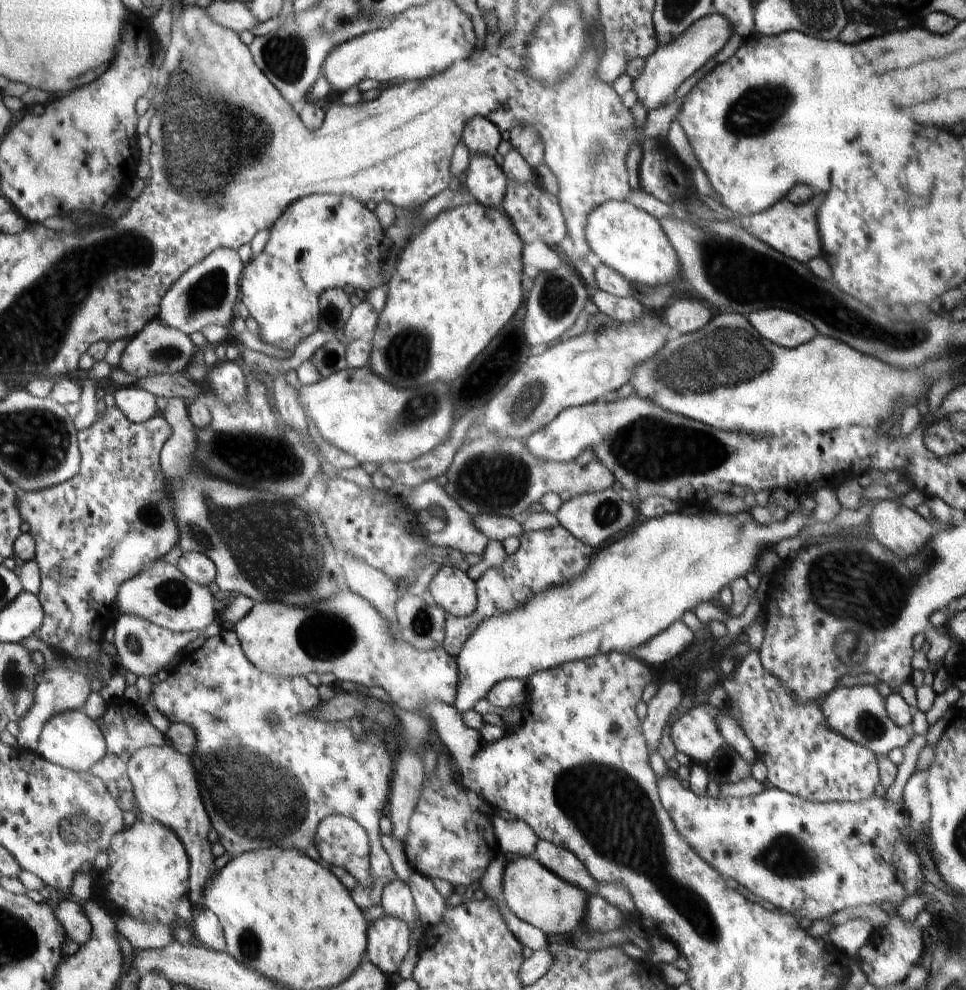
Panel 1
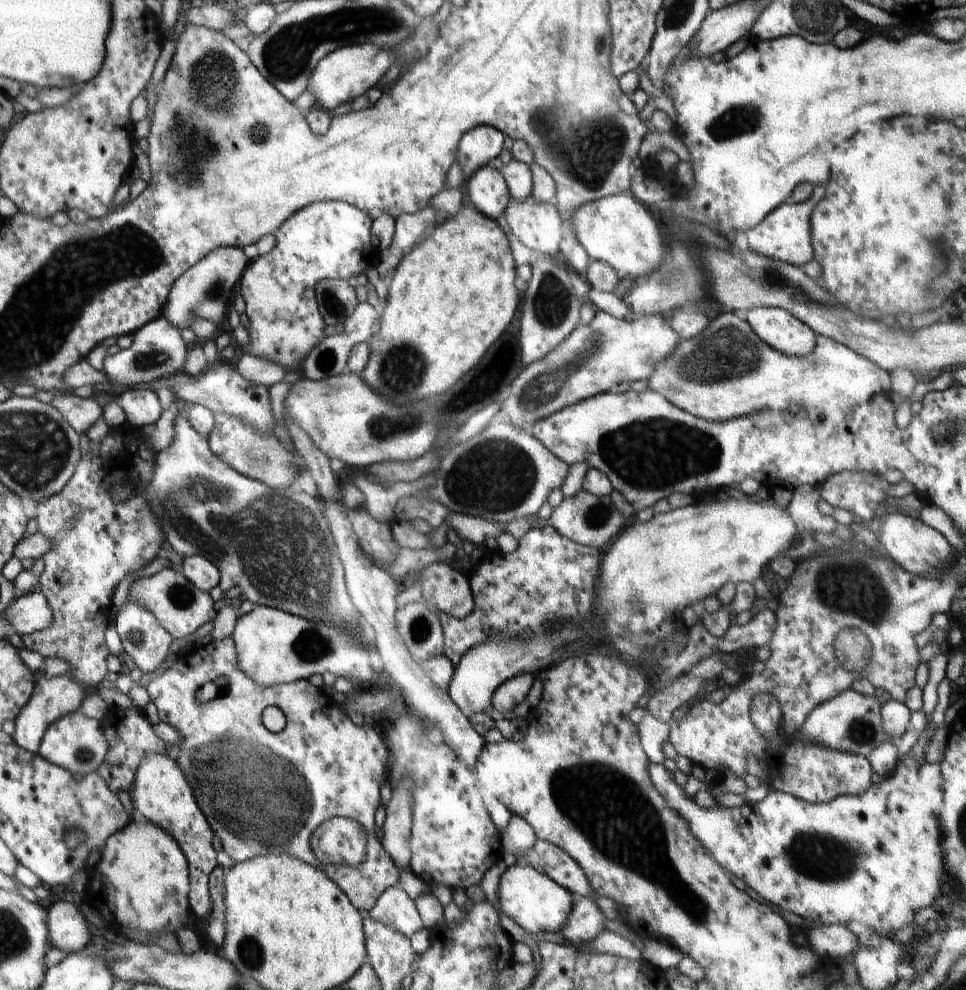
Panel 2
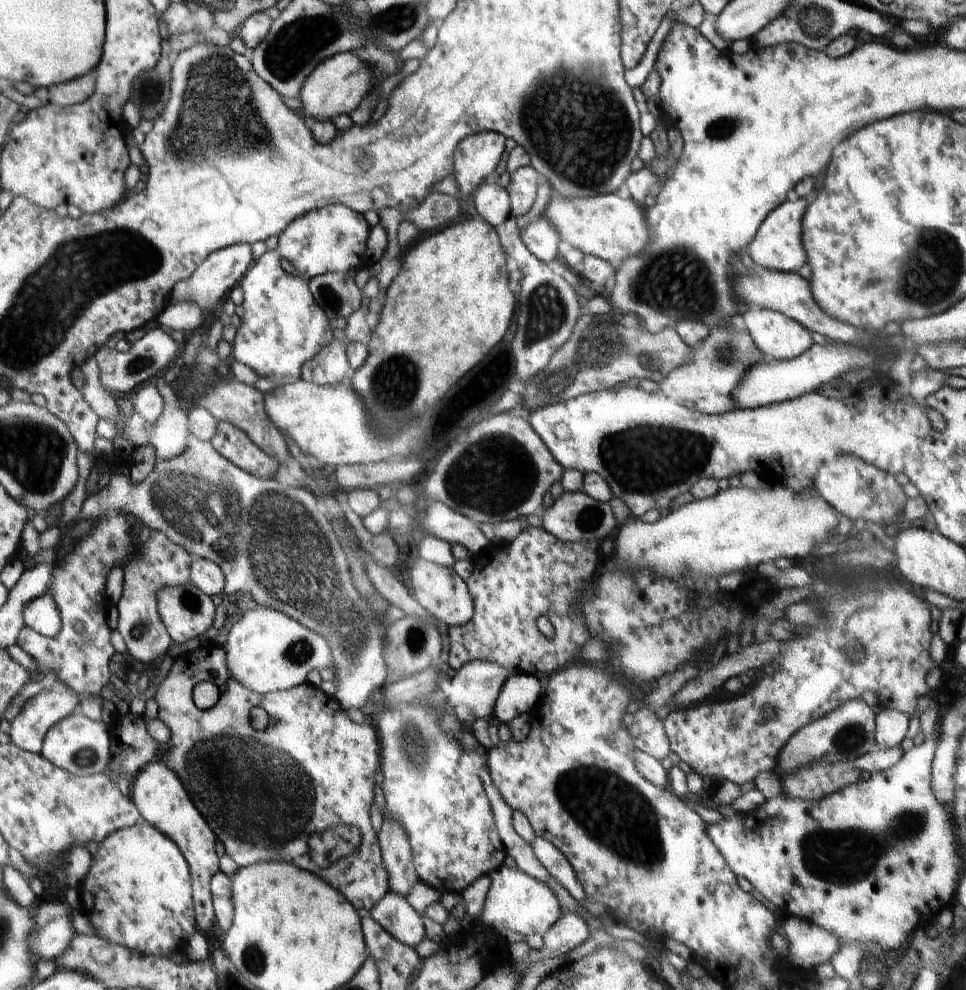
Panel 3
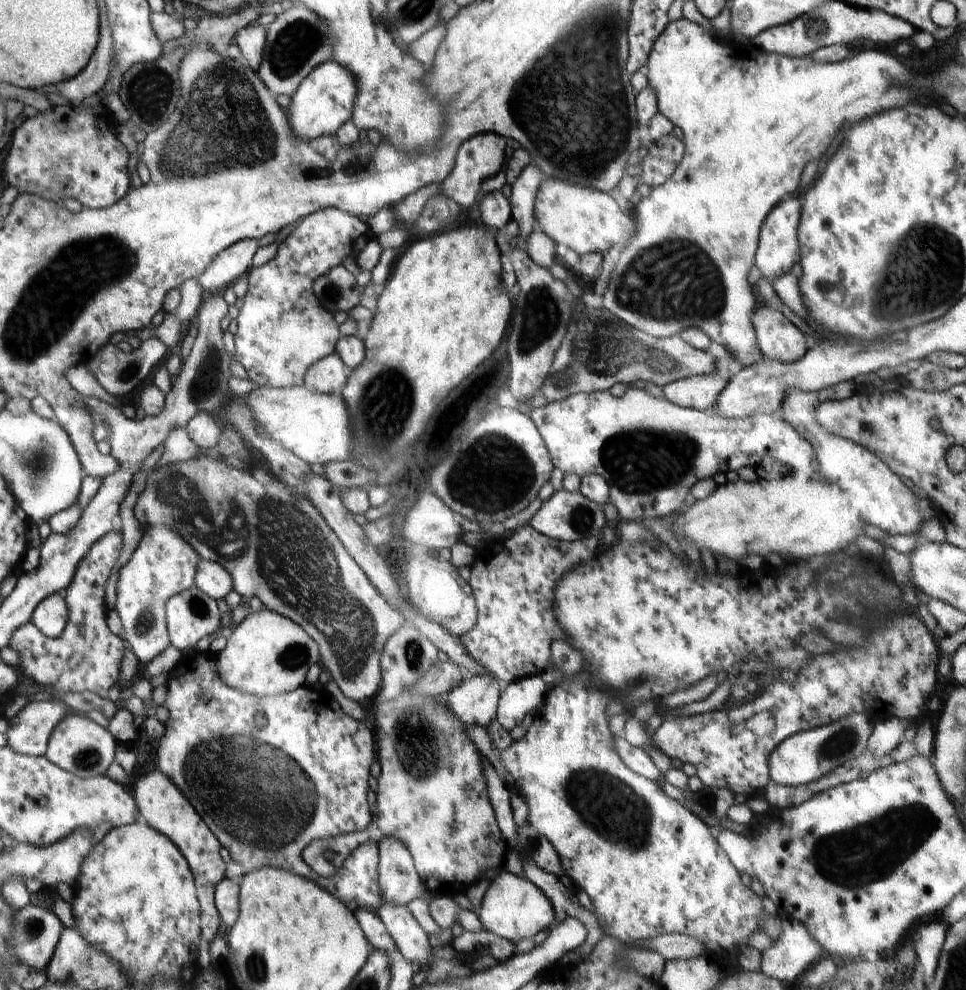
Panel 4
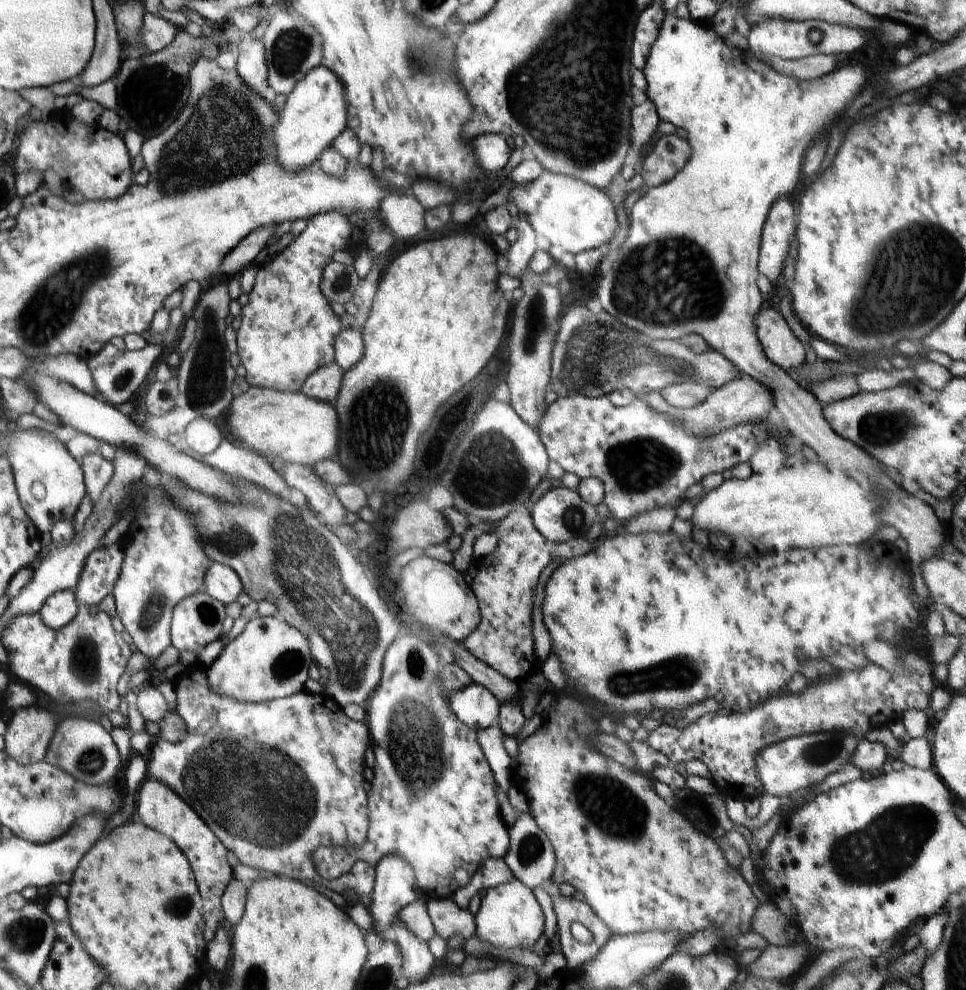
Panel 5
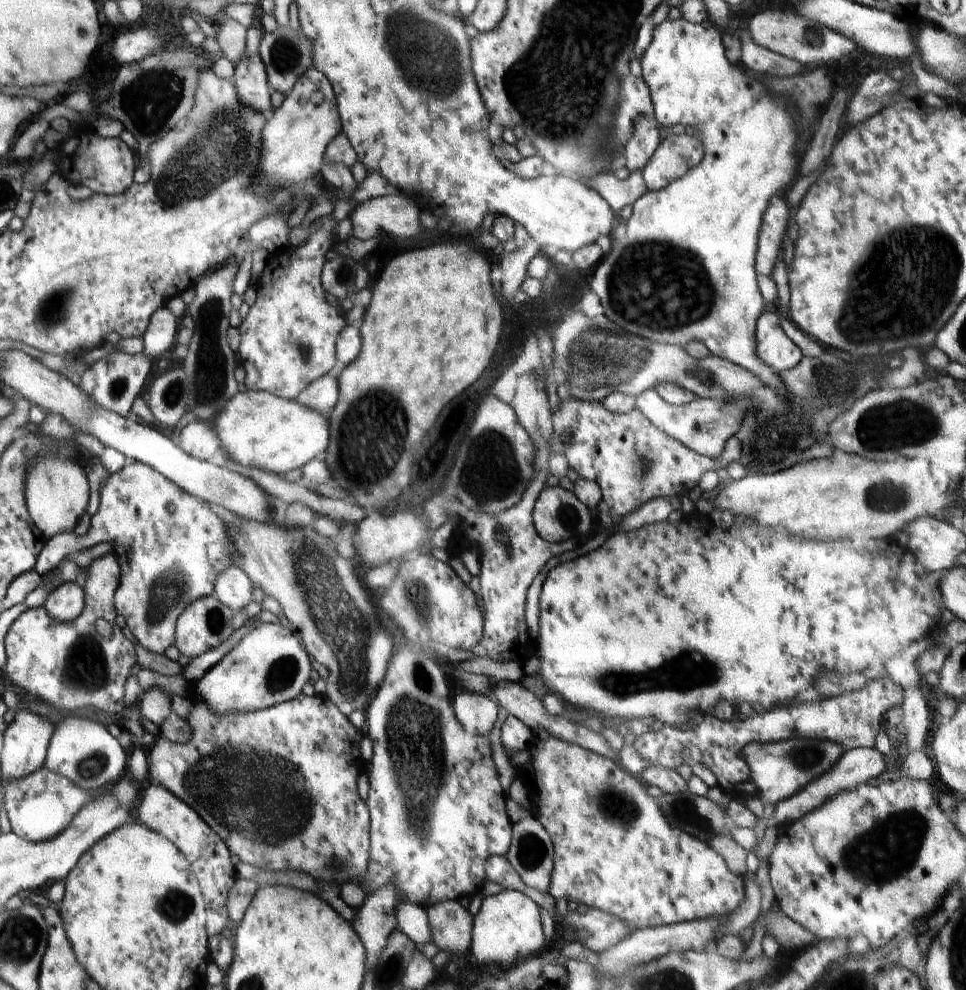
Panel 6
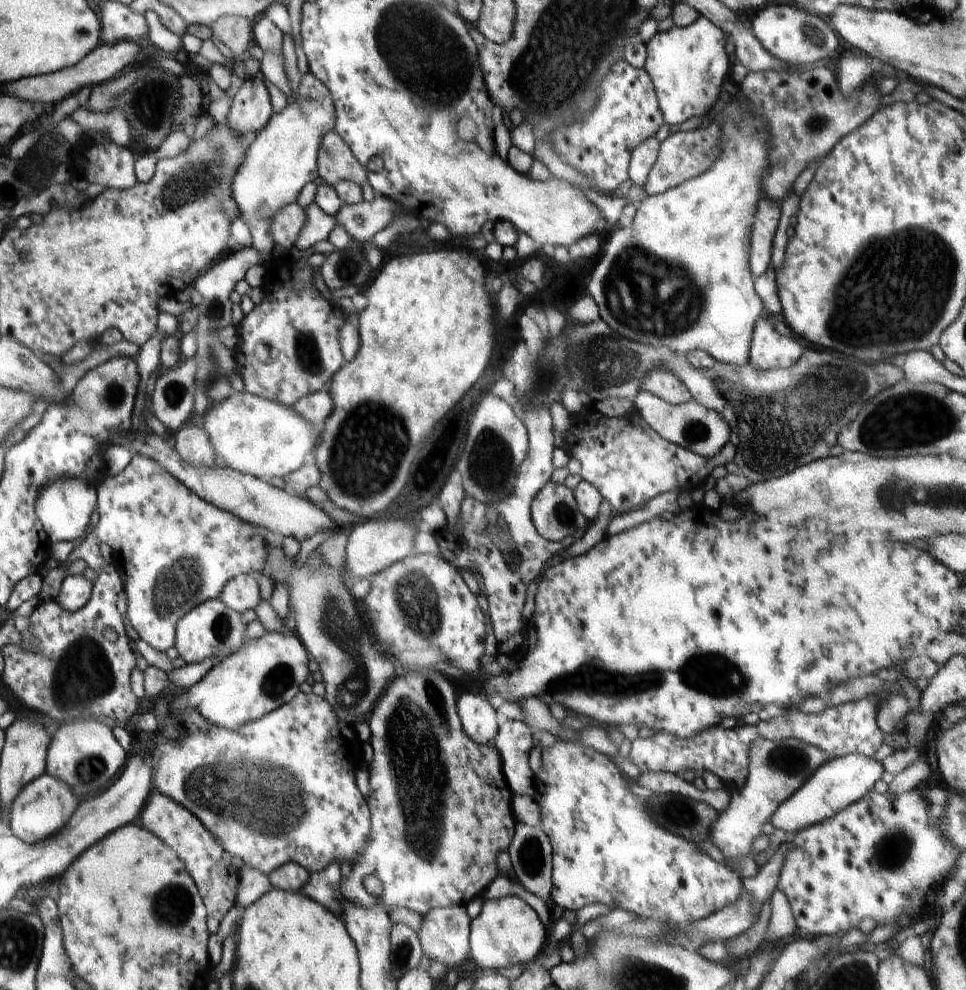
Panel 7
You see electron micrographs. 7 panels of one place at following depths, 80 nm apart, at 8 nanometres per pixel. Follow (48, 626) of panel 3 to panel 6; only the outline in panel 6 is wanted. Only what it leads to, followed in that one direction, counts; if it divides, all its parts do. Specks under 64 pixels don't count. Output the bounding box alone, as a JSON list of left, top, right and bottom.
[43,580,84,621]

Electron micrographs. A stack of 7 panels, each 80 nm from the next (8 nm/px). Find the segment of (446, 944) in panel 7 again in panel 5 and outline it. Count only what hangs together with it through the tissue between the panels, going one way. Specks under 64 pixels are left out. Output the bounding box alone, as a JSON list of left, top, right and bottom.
[426,899,475,940]

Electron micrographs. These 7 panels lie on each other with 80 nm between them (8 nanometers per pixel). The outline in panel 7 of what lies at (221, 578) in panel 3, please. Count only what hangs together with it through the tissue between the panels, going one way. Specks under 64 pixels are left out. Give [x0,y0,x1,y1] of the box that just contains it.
[220,575,260,614]

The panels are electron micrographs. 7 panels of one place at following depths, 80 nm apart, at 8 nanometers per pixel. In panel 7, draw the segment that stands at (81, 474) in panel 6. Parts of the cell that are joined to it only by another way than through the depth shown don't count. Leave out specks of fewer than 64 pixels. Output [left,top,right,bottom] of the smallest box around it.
[37,478,97,542]

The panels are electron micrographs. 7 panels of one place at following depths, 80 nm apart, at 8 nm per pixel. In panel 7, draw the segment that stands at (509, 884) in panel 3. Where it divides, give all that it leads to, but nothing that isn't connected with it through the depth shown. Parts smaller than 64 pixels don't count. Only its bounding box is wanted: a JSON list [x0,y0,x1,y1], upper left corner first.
[469,896,549,972]

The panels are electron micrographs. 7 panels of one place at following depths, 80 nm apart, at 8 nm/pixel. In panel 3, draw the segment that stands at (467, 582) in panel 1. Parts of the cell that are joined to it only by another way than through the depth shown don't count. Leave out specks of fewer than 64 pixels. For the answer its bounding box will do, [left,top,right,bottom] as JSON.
[410,556,474,628]

